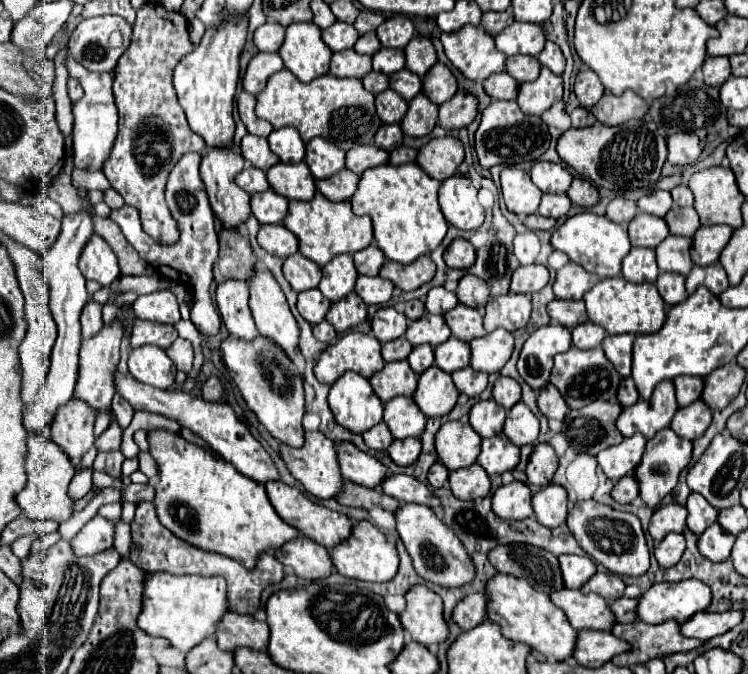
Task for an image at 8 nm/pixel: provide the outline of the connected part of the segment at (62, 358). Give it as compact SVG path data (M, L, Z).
M78 212L72 216L62 218L62 230L60 236L56 238L56 244L50 248L46 256L46 274L48 274L48 284L50 284L50 310L54 314L56 326L58 326L58 338L54 344L52 352L52 364L50 364L50 374L40 390L40 400L24 408L24 426L28 432L46 432L46 428L52 424L56 412L60 406L68 404L72 398L72 390L76 386L78 378L78 352L80 352L80 314L82 308L88 304L90 294L86 290L86 278L78 270L78 256L88 238L94 234L92 220L88 212Z

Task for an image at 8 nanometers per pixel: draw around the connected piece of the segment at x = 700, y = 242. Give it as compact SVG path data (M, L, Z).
M702 226L692 238L692 262L696 266L710 266L716 264L720 252L728 244L732 236L730 226Z

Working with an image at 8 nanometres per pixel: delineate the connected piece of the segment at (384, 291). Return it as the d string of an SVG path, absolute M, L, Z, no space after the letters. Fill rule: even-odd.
M360 276L356 282L356 294L366 302L366 304L386 304L392 298L394 284L388 280L376 276Z

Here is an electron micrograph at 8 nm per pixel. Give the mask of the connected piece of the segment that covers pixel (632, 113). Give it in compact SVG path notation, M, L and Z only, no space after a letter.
M628 90L620 96L606 92L590 112L596 116L598 122L602 122L606 126L618 126L632 118L642 120L646 116L648 108L650 108L650 104L644 98L640 98L640 96L636 96L636 92Z

